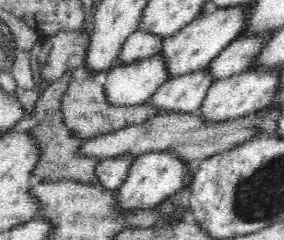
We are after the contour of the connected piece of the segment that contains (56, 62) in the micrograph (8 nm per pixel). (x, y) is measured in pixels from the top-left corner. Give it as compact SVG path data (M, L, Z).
M62 31L49 38L50 46L38 53L34 62L36 76L49 85L66 71L85 66L85 50L90 35L78 31Z

